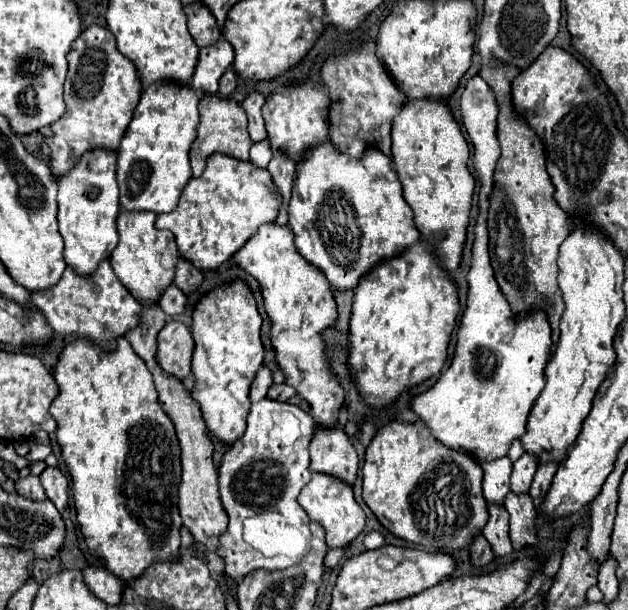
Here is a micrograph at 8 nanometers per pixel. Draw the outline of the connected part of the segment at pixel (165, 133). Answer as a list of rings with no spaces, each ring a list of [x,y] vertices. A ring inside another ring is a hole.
[[[156,82],[144,90],[122,138],[116,160],[120,208],[130,212],[174,212],[182,188],[192,178],[188,150],[198,126],[198,96],[188,86]]]

